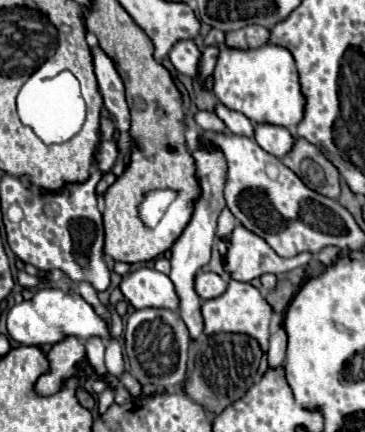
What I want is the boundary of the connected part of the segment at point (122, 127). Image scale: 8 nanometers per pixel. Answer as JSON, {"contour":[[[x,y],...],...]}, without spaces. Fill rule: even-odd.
{"contour":[[[94,48],[92,56],[94,56],[94,70],[96,70],[96,78],[98,78],[98,88],[104,98],[104,108],[112,114],[116,128],[120,130],[118,158],[112,168],[112,172],[116,172],[116,175],[120,176],[125,168],[124,158],[130,148],[130,134],[128,134],[130,112],[128,112],[126,98],[124,98],[124,84],[116,72],[112,60],[104,54],[102,48]]]}

